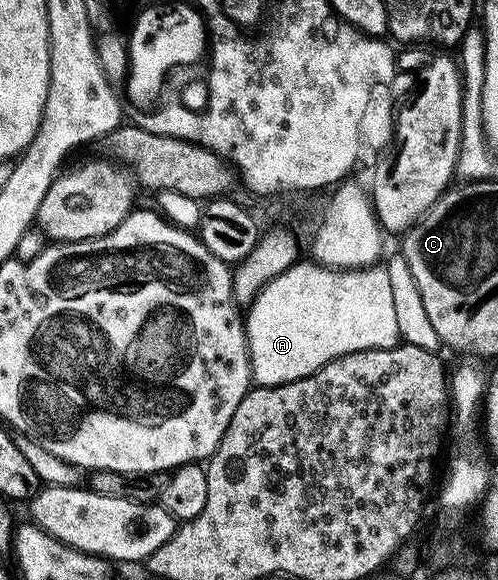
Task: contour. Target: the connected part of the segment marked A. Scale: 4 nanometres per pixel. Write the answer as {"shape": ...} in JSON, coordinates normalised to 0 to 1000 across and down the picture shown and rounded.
{"shape":[[[600,448],[590,457],[580,459],[562,476],[548,479],[538,491],[522,502],[502,522],[490,541],[494,559],[494,590],[502,597],[502,648],[520,666],[560,666],[578,662],[586,655],[618,652],[633,645],[651,628],[675,621],[693,610],[705,610],[717,603],[777,603],[801,595],[803,581],[795,559],[793,521],[787,517],[785,484],[773,457],[753,455],[725,462],[665,462],[661,459],[641,459],[629,448]]]}

